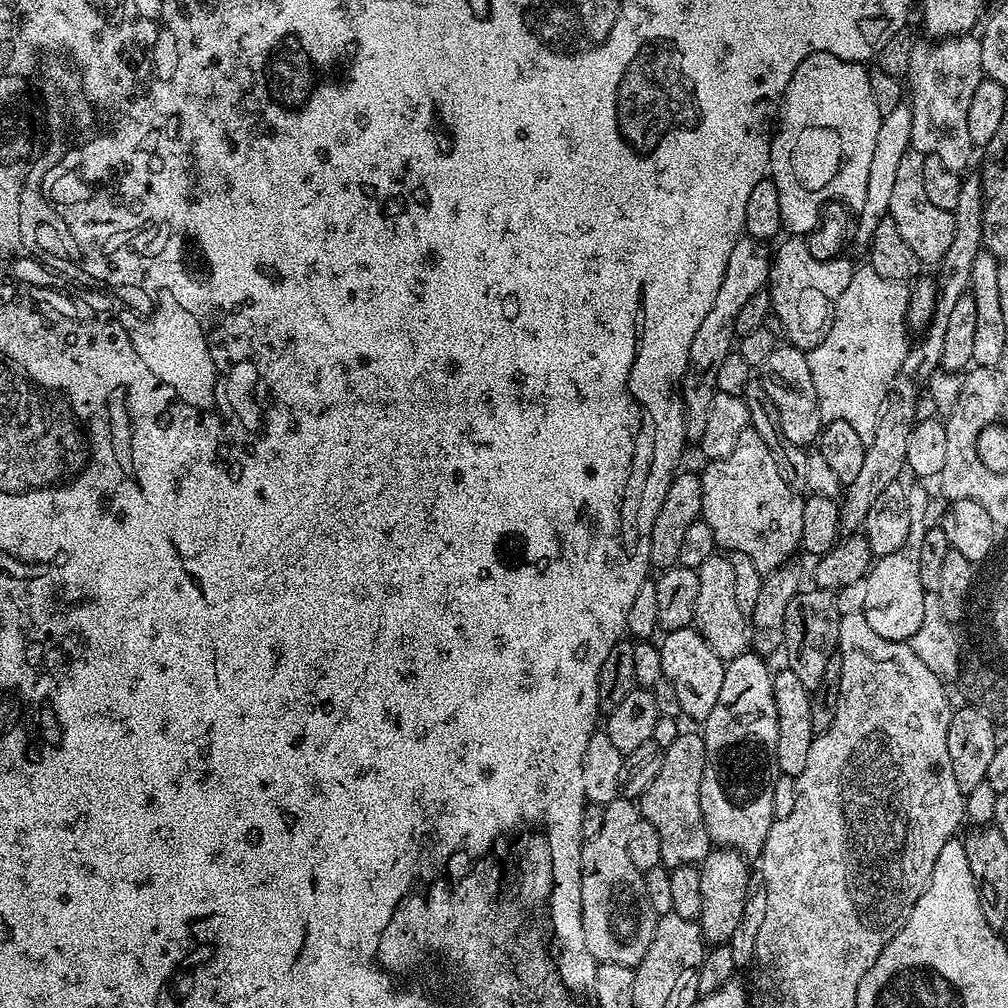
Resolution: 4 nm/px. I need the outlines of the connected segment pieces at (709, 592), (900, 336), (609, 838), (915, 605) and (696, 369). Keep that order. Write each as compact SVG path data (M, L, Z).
M713 554L706 558L706 562L702 562L696 573L698 606L694 627L720 660L727 662L738 658L743 652L749 651L750 632L746 627L746 614L738 610L738 601L734 599L734 566L730 566L727 555Z
M871 266L857 267L846 290L838 298L830 334L818 346L807 349L810 378L818 390L818 406L827 422L850 422L864 445L874 442L874 426L878 426L878 410L882 398L902 366L910 347L907 322L909 285L882 278Z
M611 800L604 805L598 834L584 840L580 849L582 938L584 952L592 955L596 964L617 964L635 969L654 938L658 917L644 893L644 873L630 862L627 852L634 822L641 818L639 807L633 801Z
M916 482L908 488L908 505L910 506L910 534L906 534L906 542L902 542L902 546L898 546L898 550L894 550L894 554L886 554L879 557L872 564L867 572L867 577L863 581L864 588L864 605L862 611L866 622L870 622L870 626L874 629L874 634L882 634L891 636L894 640L911 641L912 635L918 631L923 620L924 597L926 595L922 586L922 578L918 578L918 561L922 558L922 538L926 538L930 521L928 515L932 512L932 500L928 497L928 492L923 488L923 483Z
M745 234L738 242L734 242L734 250L730 253L726 270L722 274L722 286L718 290L718 298L714 298L714 306L710 314L706 314L702 326L698 326L698 334L694 334L694 342L690 342L688 368L684 372L682 381L682 399L686 413L684 434L689 441L700 441L702 430L706 430L706 410L710 410L710 401L716 393L718 370L722 367L726 354L733 352L734 341L738 336L736 331L738 310L746 306L751 296L765 291L771 269L772 252L765 241L755 240Z

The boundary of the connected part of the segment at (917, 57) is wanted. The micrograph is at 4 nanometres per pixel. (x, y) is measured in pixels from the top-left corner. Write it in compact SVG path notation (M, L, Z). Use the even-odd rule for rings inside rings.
M972 34L941 40L944 40L941 44L917 43L912 49L910 70L906 77L912 109L911 147L925 156L942 158L944 166L960 174L965 171L963 168L971 162L974 153L970 129L966 126L966 114L970 110L974 90L978 90L981 80L985 79L982 46Z

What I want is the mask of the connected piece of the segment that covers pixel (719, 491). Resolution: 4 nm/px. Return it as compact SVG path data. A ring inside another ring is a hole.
M749 426L742 430L731 454L721 460L709 460L703 466L700 514L714 533L717 549L746 554L761 574L785 567L791 561L788 559L801 551L804 500L780 477L770 446Z

